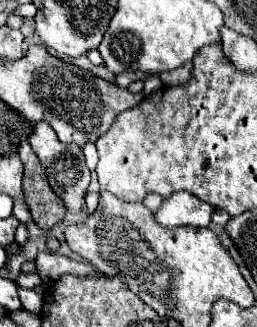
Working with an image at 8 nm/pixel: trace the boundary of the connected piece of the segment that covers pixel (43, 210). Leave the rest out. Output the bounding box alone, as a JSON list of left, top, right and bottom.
[18,138,66,230]

